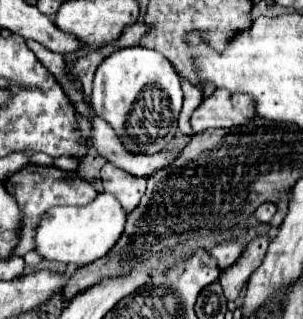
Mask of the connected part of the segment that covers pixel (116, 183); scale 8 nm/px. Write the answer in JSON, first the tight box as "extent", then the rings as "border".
{"extent":[101,162,145,212],"border":[[[109,162],[101,168],[101,182],[103,182],[103,192],[115,194],[125,212],[135,210],[141,196],[145,194],[145,178],[131,176],[125,170],[111,166]]]}

